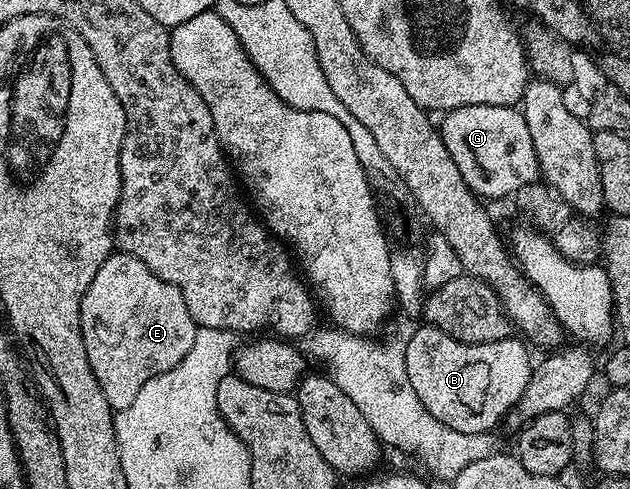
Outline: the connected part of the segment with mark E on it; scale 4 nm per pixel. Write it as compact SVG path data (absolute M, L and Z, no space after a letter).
M125 253L110 254L108 261L100 265L96 277L92 277L92 285L88 285L84 301L80 301L80 329L84 349L88 353L88 365L92 365L92 373L96 373L96 381L100 381L100 389L104 389L108 405L116 413L132 405L136 393L144 389L144 381L152 381L152 377L168 373L168 369L184 362L196 343L198 327L192 313L188 313L188 305L184 305L180 289L156 277L144 261Z

